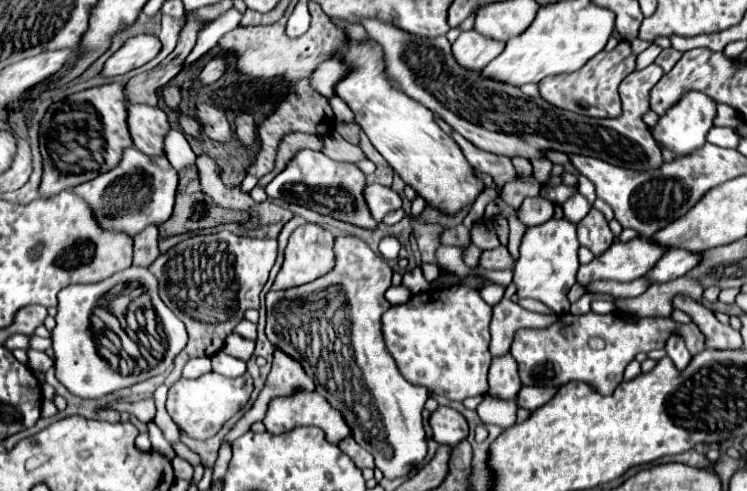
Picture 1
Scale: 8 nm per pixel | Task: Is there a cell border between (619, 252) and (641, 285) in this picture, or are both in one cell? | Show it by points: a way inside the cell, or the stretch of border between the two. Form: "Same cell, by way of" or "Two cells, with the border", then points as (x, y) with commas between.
Two cells, with the border (583, 286), (588, 286), (589, 284), (591, 284), (592, 281), (599, 280), (630, 282), (635, 281), (639, 278), (645, 278)

